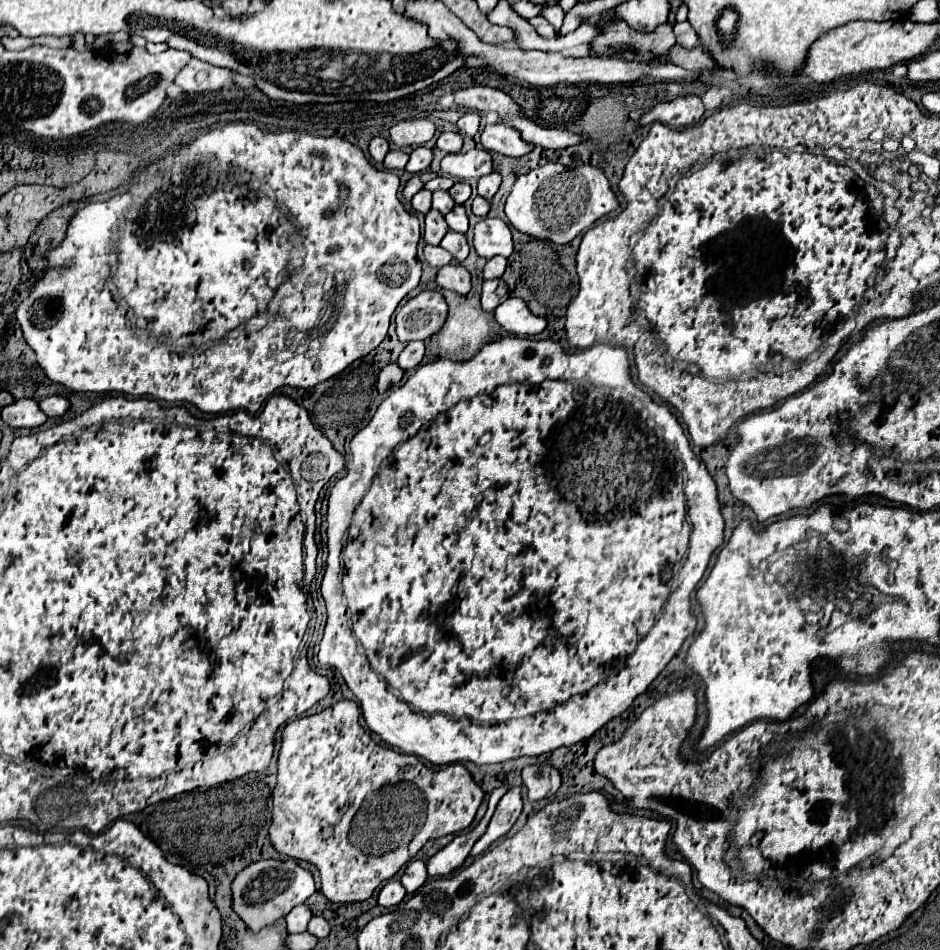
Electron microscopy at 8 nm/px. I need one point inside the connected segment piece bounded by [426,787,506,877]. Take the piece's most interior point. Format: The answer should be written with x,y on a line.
452,856

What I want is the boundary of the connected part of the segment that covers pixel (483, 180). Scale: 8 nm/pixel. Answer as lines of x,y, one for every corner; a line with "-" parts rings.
496,171
478,179
478,195
488,199
488,201
496,195
498,187
500,187
500,173
496,173

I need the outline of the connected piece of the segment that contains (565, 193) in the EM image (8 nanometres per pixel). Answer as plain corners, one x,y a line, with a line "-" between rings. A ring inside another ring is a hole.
546,163
526,175
520,175
512,185
504,213
512,227
534,239
550,241
554,245
570,243
578,233
586,231
600,217
620,207
610,183
600,167
580,165
568,169
560,163

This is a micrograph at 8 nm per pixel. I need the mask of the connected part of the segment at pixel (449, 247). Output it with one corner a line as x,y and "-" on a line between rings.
448,231
448,235
442,239
440,243
446,251
452,253
452,257
462,263
466,257
468,257
468,243
466,243
466,235
462,233
454,233
454,231

